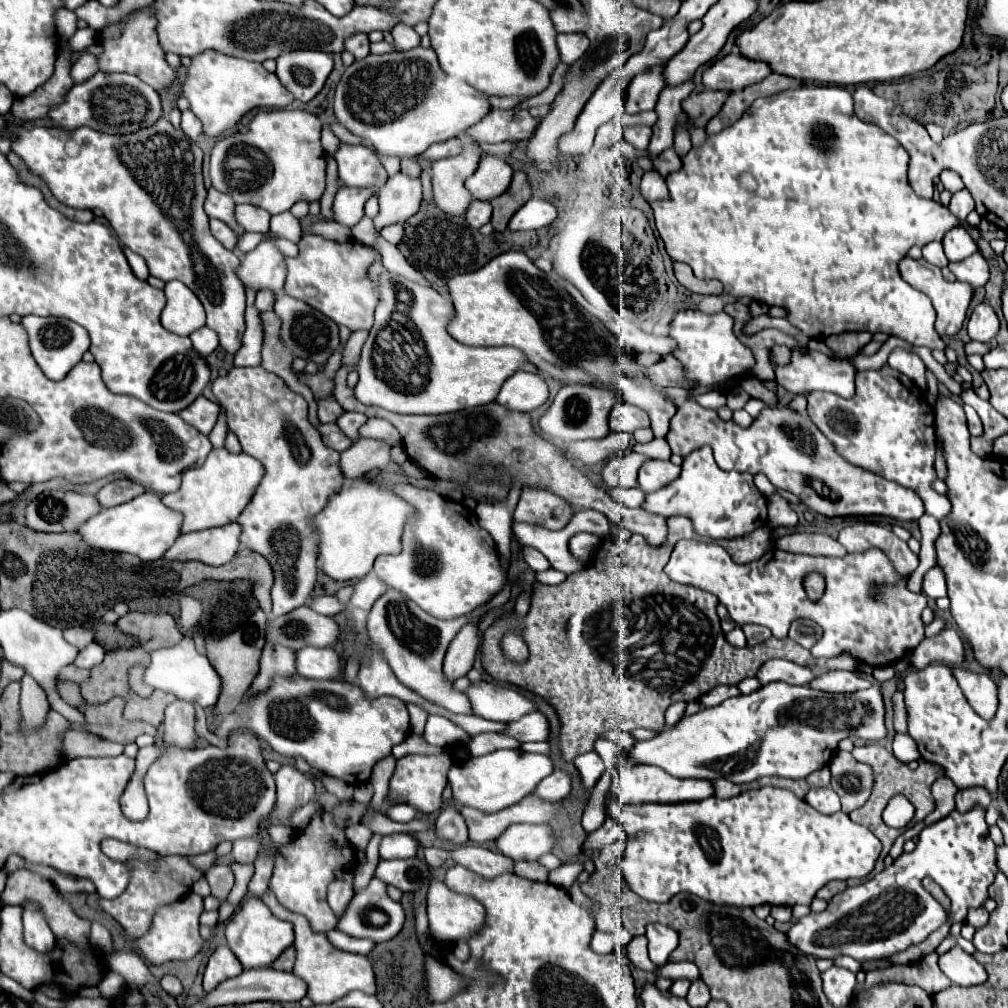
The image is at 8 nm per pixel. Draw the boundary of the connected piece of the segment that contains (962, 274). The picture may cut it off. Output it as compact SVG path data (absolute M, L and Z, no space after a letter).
M978 251L963 261L950 262L948 268L956 274L958 280L968 282L972 288L980 288L988 282L988 266Z

